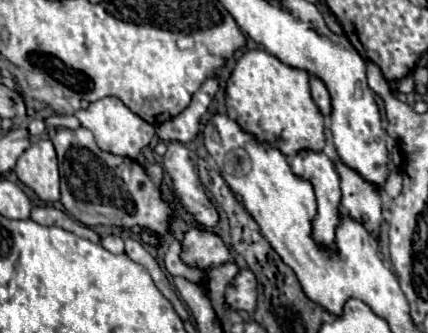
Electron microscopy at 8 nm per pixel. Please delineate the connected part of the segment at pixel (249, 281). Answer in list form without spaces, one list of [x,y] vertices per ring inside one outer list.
[[[246,264],[240,266],[240,272],[226,286],[224,298],[232,310],[246,310],[248,314],[254,314],[254,310],[256,310],[256,276]]]

